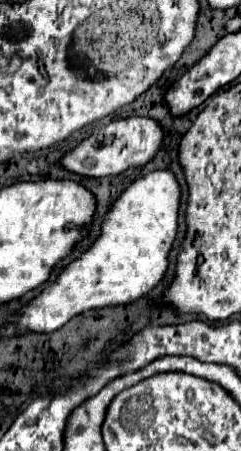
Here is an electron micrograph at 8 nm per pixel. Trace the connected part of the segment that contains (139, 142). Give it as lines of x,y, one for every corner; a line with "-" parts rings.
132,116
132,118
122,118
122,120
112,120
108,126
80,142
72,152
68,152
62,158
62,166
68,168
70,172
82,174
82,176
116,176
128,168
144,166
148,164
156,152
164,144
164,128
158,120
154,118
142,118
142,116

